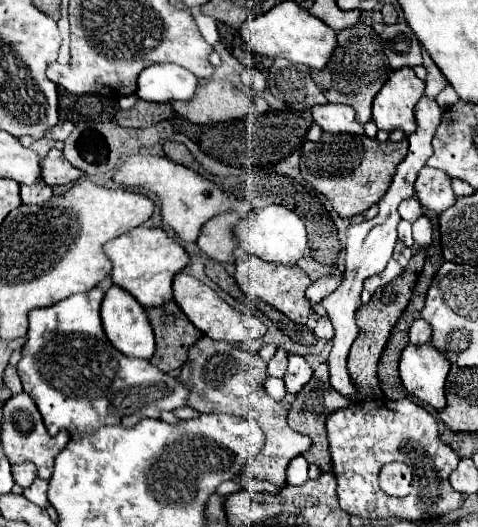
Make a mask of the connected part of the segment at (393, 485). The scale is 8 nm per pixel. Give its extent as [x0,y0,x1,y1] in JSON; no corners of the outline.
[380,462,413,496]

